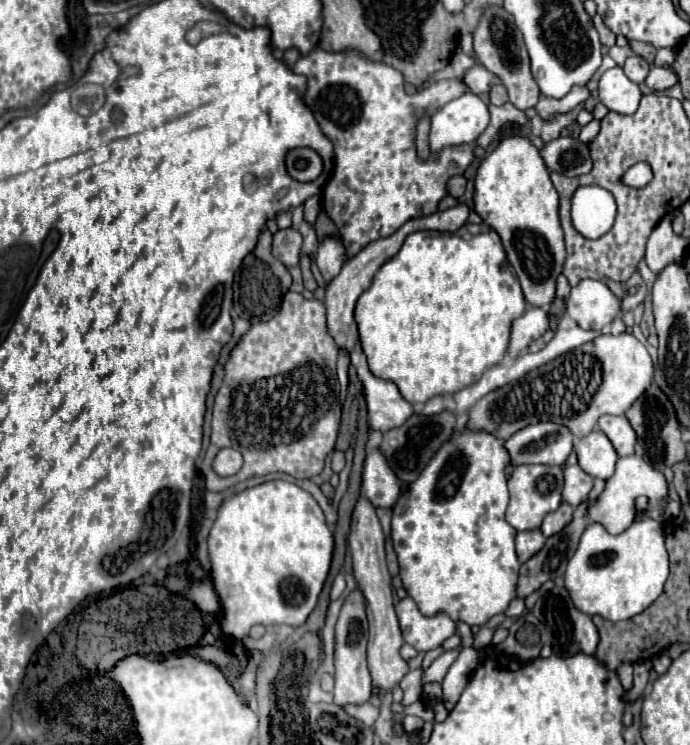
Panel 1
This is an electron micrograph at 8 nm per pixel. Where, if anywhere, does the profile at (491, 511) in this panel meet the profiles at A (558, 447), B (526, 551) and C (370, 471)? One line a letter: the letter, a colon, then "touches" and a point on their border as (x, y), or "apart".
A: touches (507, 451)
B: touches (515, 549)
C: touches (398, 498)

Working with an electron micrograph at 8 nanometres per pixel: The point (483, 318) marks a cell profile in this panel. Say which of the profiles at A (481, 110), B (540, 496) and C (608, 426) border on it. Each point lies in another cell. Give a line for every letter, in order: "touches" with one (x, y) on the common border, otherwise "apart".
A: apart
B: apart
C: apart

